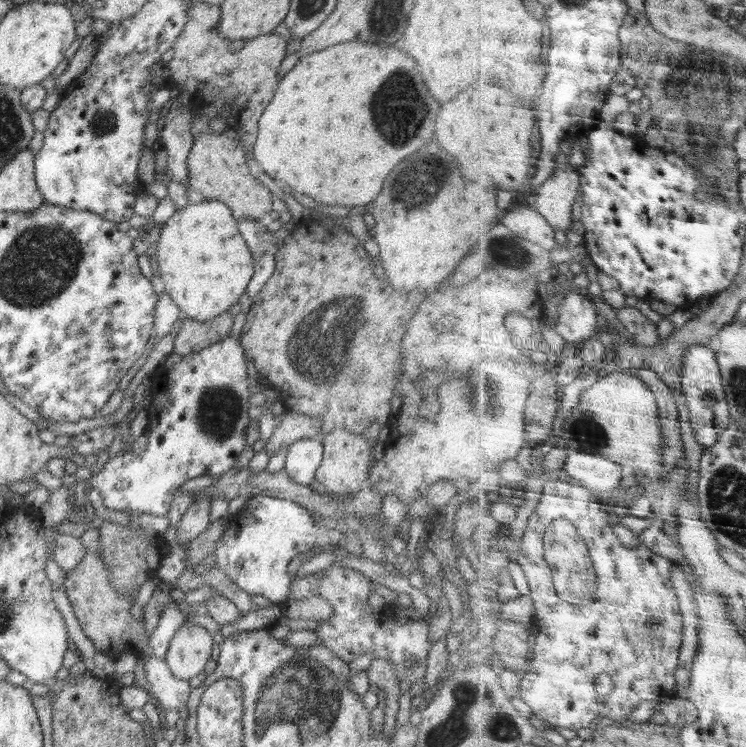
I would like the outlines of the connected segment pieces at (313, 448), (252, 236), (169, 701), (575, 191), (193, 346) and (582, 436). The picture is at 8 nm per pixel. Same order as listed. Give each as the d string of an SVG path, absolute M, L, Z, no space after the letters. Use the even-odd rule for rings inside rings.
M298 439L288 448L283 470L298 484L309 485L315 478L323 459L323 444L321 440Z
M238 219L237 227L240 234L247 238L246 245L252 255L254 274L246 286L246 294L254 298L265 283L272 276L276 261L275 253L278 250L274 232L263 229L263 223L254 219Z
M153 655L144 664L146 680L151 684L150 694L156 696L162 709L178 711L187 706L192 688L188 680L176 678L166 662Z
M560 168L537 193L537 209L556 229L568 232L574 224L572 210L580 194L581 174L577 170Z
M228 312L220 314L218 318L204 322L185 318L173 340L173 352L183 356L197 353L207 346L212 346L227 334L230 334L233 318Z
M622 370L609 372L600 378L589 389L582 392L580 403L574 407L571 414L564 420L559 420L559 437L555 440L566 448L576 448L580 452L596 452L606 458L614 459L622 466L630 466L633 472L630 478L638 473L645 472L653 479L659 480L663 473L665 458L663 455L664 439L662 436L661 410L658 404L657 394L650 385L634 371Z

